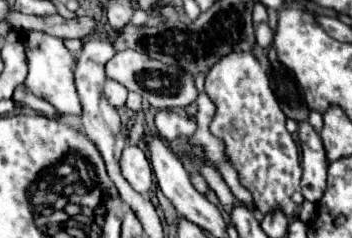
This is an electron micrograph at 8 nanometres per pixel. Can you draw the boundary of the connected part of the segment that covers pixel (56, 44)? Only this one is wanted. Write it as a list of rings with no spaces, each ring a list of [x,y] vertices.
[[[29,30],[21,34],[21,38],[25,38],[23,46],[25,46],[25,56],[27,56],[27,66],[29,66],[29,74],[25,78],[27,90],[35,94],[37,98],[47,100],[63,114],[81,114],[81,102],[79,102],[75,84],[73,84],[75,58],[71,50],[65,46],[63,38],[57,38],[45,32],[37,32],[37,30]]]

